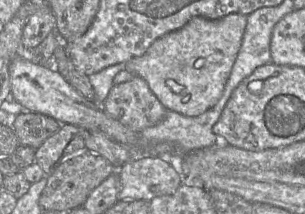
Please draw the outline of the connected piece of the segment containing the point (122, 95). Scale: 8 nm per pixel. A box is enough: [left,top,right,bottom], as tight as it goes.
[102,76,169,132]

